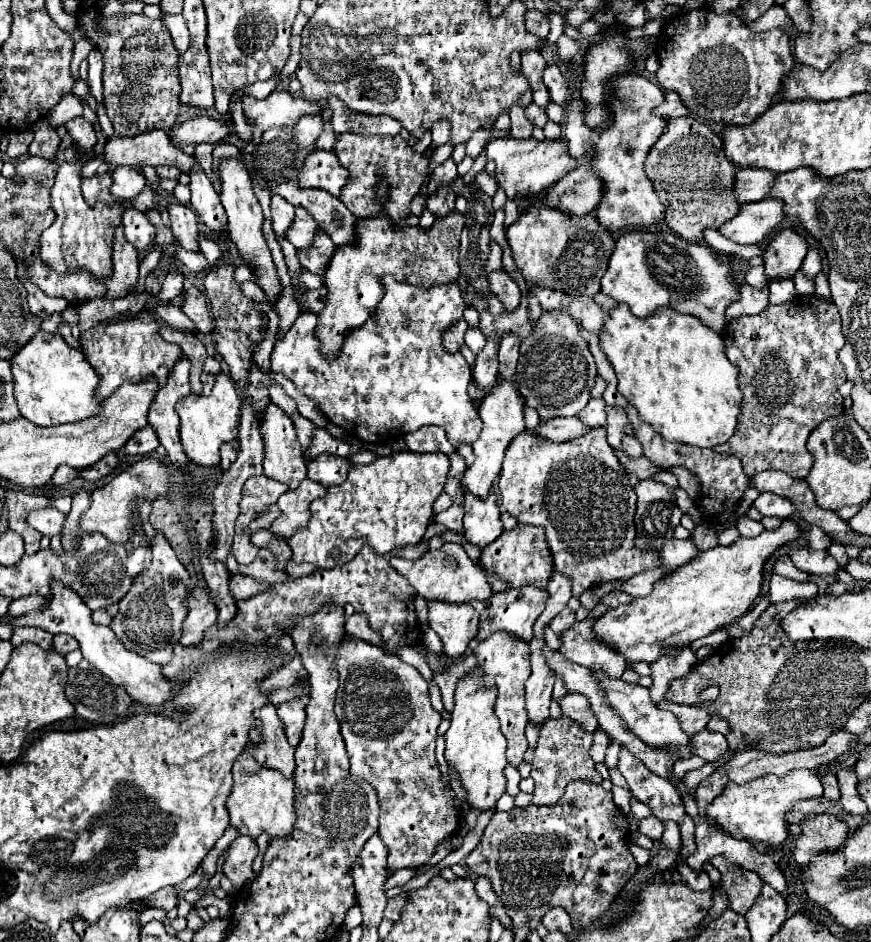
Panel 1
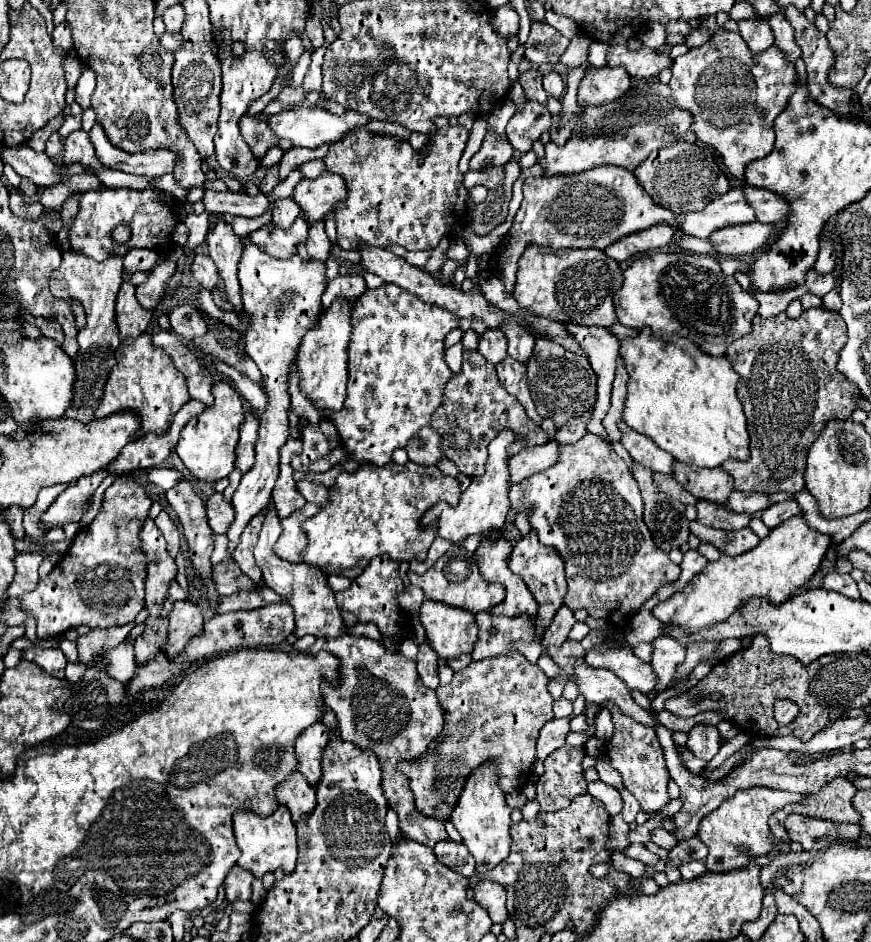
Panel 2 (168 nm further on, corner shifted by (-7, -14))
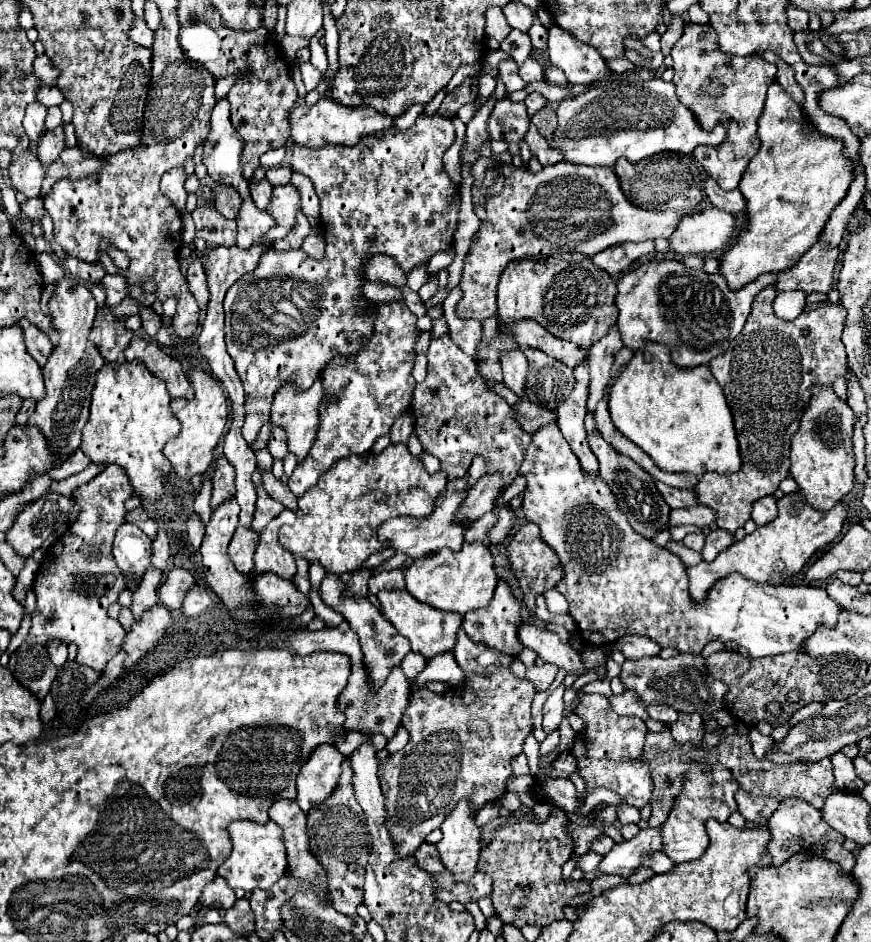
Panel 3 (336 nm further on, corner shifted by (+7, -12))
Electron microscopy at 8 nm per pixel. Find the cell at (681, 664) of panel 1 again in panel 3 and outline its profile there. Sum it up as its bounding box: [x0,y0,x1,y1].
[614,635,662,661]

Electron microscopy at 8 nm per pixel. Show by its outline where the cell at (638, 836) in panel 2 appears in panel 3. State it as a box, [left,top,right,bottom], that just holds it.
[592,835,614,855]

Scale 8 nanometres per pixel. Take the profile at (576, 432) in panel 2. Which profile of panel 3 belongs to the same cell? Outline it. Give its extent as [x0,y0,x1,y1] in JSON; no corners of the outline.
[514,399,558,433]

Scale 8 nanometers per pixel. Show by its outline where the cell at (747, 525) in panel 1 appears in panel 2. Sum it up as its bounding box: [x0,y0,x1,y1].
[690,521,758,555]

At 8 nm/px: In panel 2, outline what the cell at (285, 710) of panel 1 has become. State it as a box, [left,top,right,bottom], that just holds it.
[296,723,330,787]

